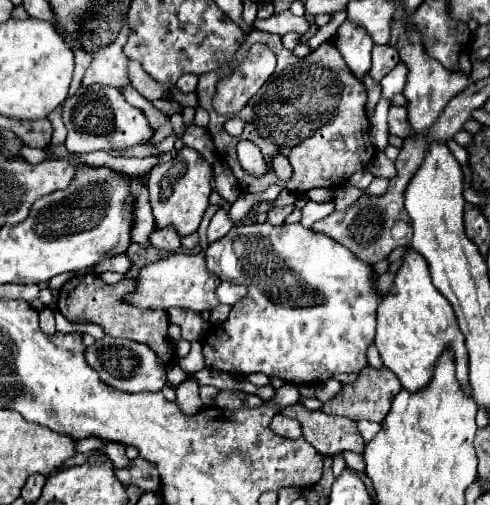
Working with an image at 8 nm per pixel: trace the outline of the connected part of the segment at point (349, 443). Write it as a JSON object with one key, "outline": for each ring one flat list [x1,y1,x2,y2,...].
{"outline":[[292,404,280,410,284,416,294,418,302,424,304,438,324,456,340,454,342,450,352,450,356,454,364,452,364,440,356,428,354,420,328,416,324,412,310,412,302,404]]}

